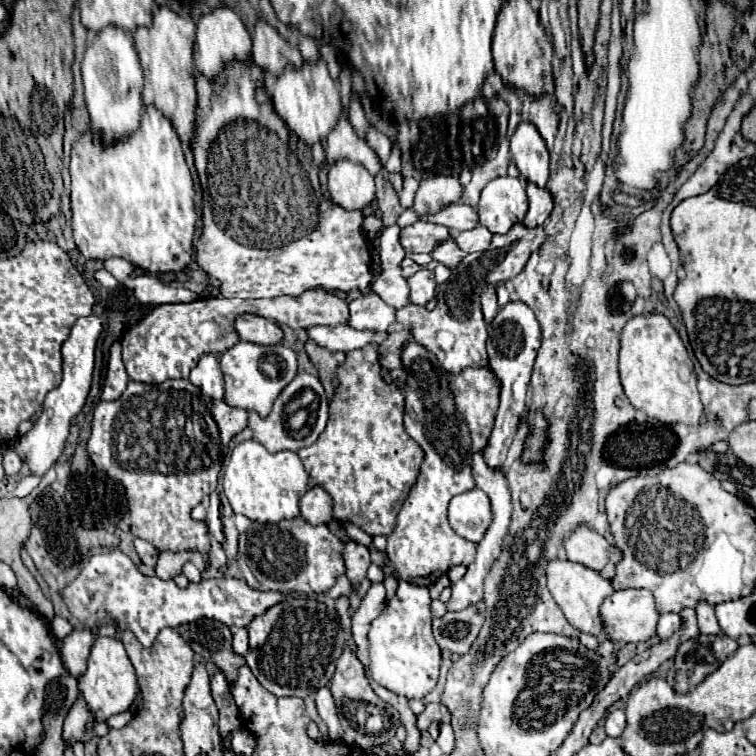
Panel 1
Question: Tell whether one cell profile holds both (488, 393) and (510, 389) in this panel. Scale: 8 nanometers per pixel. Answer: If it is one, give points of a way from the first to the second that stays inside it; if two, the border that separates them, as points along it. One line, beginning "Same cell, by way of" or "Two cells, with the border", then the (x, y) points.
Two cells, with the border (485, 449), (490, 433), (493, 431), (494, 417), (498, 410), (501, 391), (500, 381), (498, 381), (498, 378), (491, 369)

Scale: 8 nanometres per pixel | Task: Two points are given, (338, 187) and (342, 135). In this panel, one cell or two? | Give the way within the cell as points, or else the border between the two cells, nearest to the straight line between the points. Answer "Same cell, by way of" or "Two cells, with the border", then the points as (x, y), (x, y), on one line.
Two cells, with the border (329, 166), (336, 164), (341, 160), (350, 160), (351, 162), (361, 164), (361, 166), (364, 166), (374, 177)

